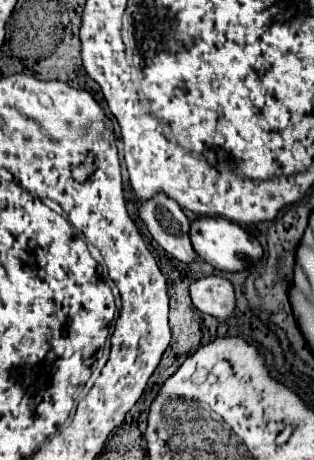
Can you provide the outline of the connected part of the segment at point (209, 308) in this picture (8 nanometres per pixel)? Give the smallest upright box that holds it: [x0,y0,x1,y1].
[191,277,235,319]

